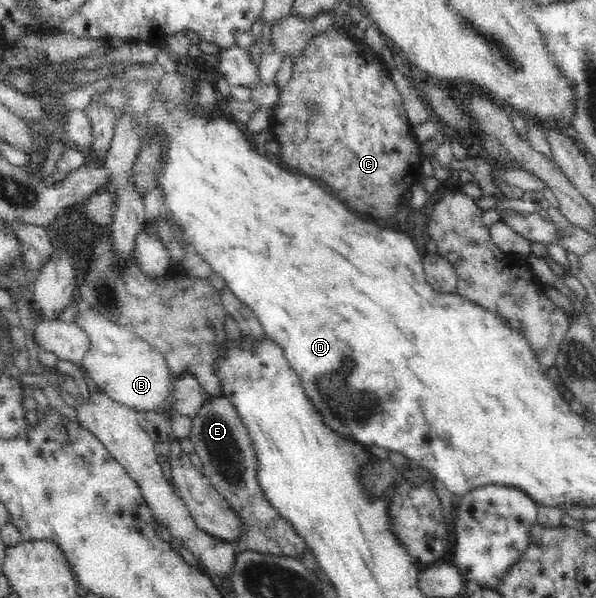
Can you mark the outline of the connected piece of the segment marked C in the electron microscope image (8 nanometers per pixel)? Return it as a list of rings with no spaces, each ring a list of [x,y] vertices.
[[[334,24],[330,25],[324,33],[314,35],[305,49],[293,59],[292,76],[288,83],[282,87],[278,93],[278,101],[276,105],[271,105],[272,117],[270,117],[269,128],[272,131],[273,140],[280,144],[281,150],[278,154],[280,160],[292,169],[300,170],[300,173],[314,177],[324,187],[328,187],[340,202],[346,203],[350,209],[356,209],[360,214],[369,215],[372,219],[393,218],[397,212],[397,205],[403,200],[404,195],[410,190],[410,187],[418,182],[421,177],[421,167],[424,160],[421,155],[420,144],[412,134],[413,125],[409,123],[406,110],[403,106],[403,99],[397,87],[388,77],[388,73],[384,69],[382,59],[376,55],[365,43],[356,37],[346,34],[345,31],[338,31],[334,28]]]

